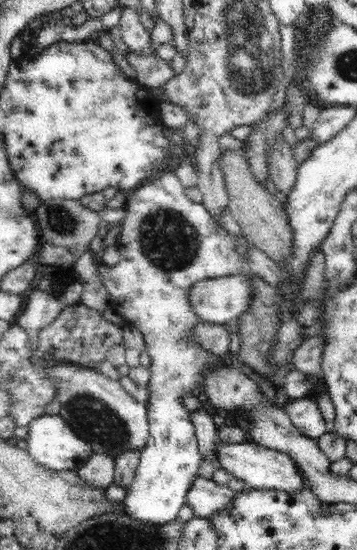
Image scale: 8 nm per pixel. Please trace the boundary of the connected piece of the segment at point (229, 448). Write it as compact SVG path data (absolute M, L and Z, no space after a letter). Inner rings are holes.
M217 439L215 461L216 467L231 473L240 481L245 481L245 484L253 489L275 488L277 491L295 491L296 488L306 488L305 477L297 468L297 464L283 451L259 447L248 441L229 444L226 440Z

